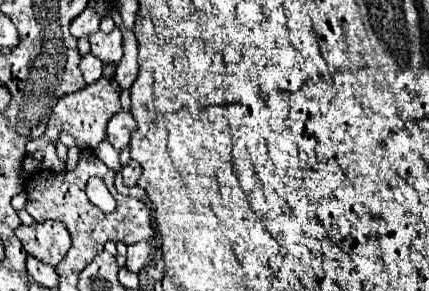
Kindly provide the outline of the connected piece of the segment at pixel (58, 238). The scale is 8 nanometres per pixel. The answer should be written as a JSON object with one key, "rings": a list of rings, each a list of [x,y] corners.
{"rings":[[[46,220],[42,224],[36,222],[32,226],[20,226],[18,238],[24,244],[24,250],[28,254],[36,256],[38,260],[50,266],[58,266],[72,244],[66,226],[58,220]]]}

